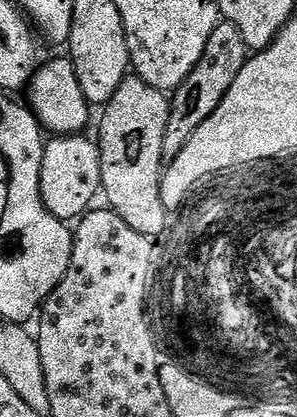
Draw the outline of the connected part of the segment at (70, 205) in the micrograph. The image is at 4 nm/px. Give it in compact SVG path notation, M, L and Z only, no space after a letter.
M86 135L55 136L46 141L44 159L40 167L40 195L44 207L58 221L74 223L95 204L94 196L99 196L102 188L100 179L100 151L97 140L86 138Z

